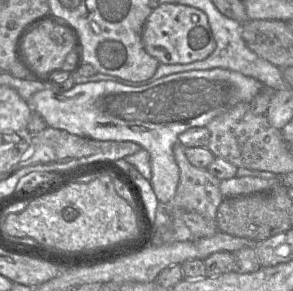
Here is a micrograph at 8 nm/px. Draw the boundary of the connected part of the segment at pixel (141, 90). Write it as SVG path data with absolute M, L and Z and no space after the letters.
M212 68L170 74L138 87L114 81L75 84L67 91L55 91L51 86L46 86L27 102L33 111L45 119L49 127L95 140L132 141L139 144L150 154L150 182L154 193L159 202L167 203L174 197L180 180L180 170L174 155L174 146L179 143L179 135L191 127L207 126L213 118L239 103L249 104L263 89L265 86L253 77L225 68Z

